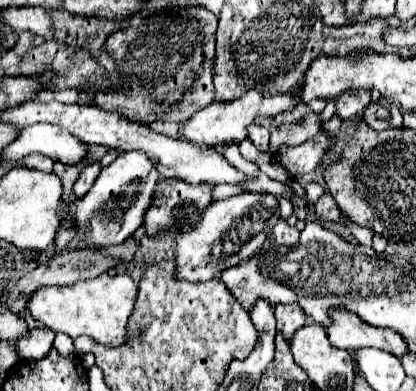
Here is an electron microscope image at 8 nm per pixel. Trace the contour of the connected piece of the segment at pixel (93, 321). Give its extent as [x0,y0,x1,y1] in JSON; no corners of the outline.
[28,274,138,346]

